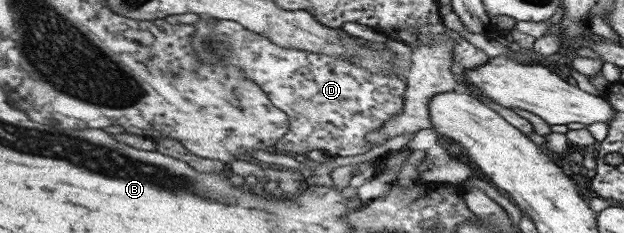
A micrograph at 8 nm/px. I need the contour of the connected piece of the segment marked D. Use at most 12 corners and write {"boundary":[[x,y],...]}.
{"boundary":[[200,17],[199,63],[237,67],[288,117],[277,151],[339,157],[406,83]]}

